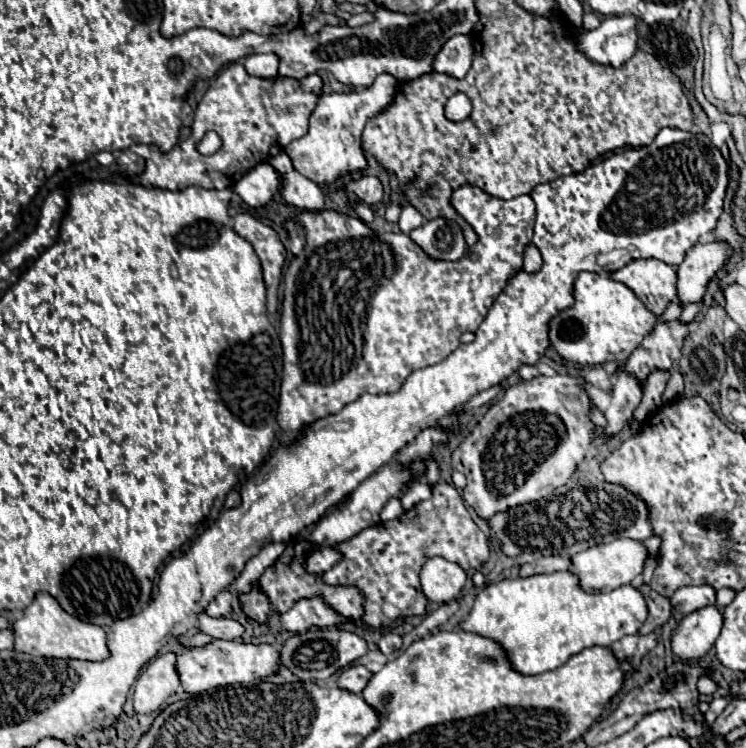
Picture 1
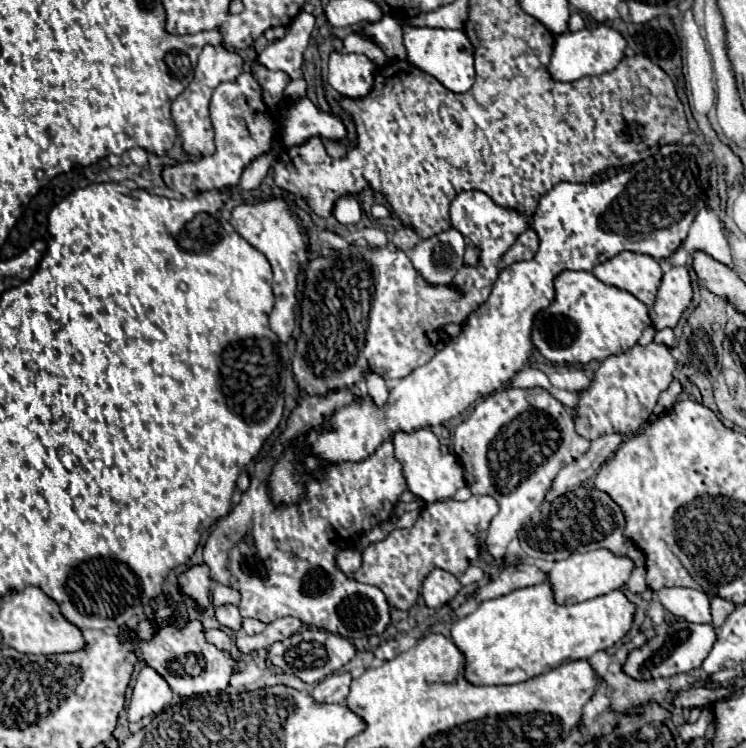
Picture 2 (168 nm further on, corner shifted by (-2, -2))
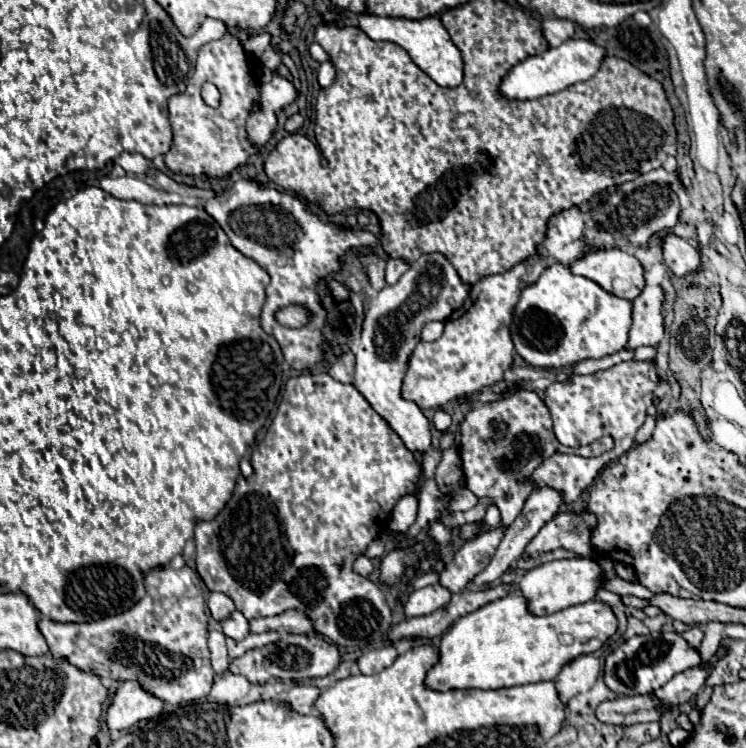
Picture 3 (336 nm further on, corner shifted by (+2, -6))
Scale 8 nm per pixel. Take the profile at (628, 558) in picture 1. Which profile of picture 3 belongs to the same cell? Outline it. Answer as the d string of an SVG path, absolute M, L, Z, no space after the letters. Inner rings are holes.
M572 558L572 560L552 560L528 570L518 582L520 594L528 600L528 612L534 616L554 614L568 606L584 604L594 600L596 590L600 588L600 566L590 558Z

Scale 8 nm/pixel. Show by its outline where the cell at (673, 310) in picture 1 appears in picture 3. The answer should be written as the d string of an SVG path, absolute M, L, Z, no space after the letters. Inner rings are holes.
M620 350L612 356L606 356L606 358L600 358L600 360L582 360L578 362L576 366L572 366L572 374L594 374L598 370L606 370L610 366L616 366L624 360L630 360L632 358L632 350Z

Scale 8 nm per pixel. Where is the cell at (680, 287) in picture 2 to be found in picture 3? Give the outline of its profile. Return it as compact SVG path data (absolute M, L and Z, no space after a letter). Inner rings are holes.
M644 286L644 290L632 300L632 328L628 334L626 350L658 346L664 336L662 300L664 294L660 286Z

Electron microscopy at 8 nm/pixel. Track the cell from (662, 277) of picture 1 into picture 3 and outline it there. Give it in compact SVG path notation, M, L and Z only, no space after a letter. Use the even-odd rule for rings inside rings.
M622 248L586 252L570 266L570 272L590 278L606 292L626 300L634 300L644 288L642 264Z

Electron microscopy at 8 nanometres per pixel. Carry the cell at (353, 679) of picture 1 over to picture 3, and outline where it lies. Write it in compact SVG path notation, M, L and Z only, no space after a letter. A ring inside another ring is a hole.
M294 686L286 696L286 704L298 714L312 714L312 700L316 696L320 696L320 690L314 686Z

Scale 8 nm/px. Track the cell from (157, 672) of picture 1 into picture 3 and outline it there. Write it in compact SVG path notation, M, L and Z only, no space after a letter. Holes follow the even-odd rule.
M122 682L112 696L112 702L106 712L106 724L110 730L126 730L140 720L156 718L162 712L164 702L144 692L136 682Z

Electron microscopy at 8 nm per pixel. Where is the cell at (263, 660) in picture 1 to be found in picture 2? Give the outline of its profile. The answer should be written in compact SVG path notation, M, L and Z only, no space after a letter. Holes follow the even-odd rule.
M160 602L158 606L154 606L154 616L156 620L160 620L160 632L156 632L152 642L138 644L136 652L140 652L140 658L168 680L174 694L196 696L196 694L226 690L230 684L230 676L238 670L238 662L228 652L222 652L214 644L208 644L204 640L202 624L198 620L190 620L188 624L184 624L184 628L180 628L178 622L174 620L172 608L166 602ZM190 654L194 656L196 662L194 662L194 668L186 672L186 660Z

